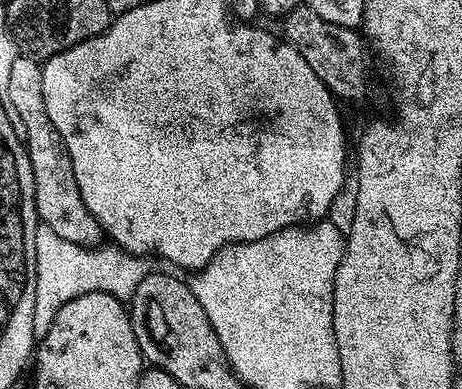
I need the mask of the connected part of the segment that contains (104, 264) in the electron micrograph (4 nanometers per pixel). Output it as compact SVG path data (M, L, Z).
M38 226L35 233L35 313L33 314L33 338L40 341L51 329L51 321L55 321L55 313L67 305L67 301L75 301L75 297L83 297L89 293L105 293L113 295L122 301L132 299L135 289L139 289L139 281L151 273L150 260L139 255L129 255L126 251L116 246L80 247L71 241L63 241L59 233L55 233L50 227Z

